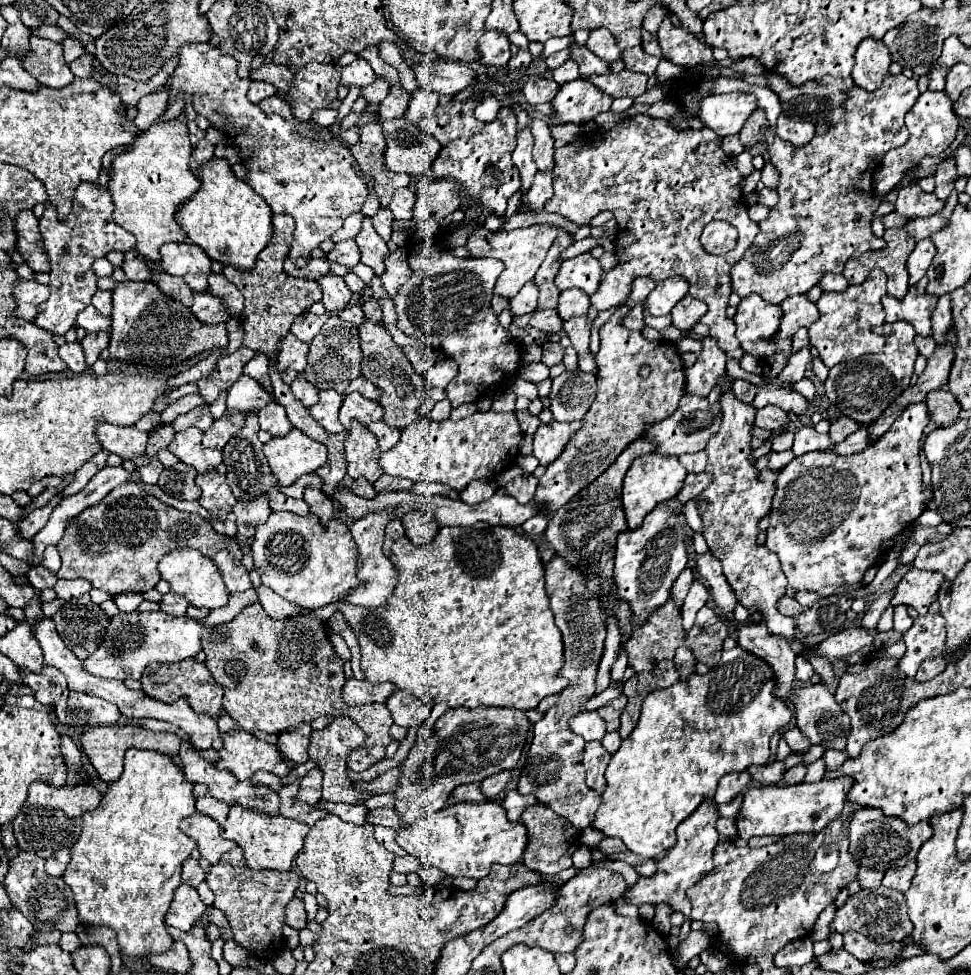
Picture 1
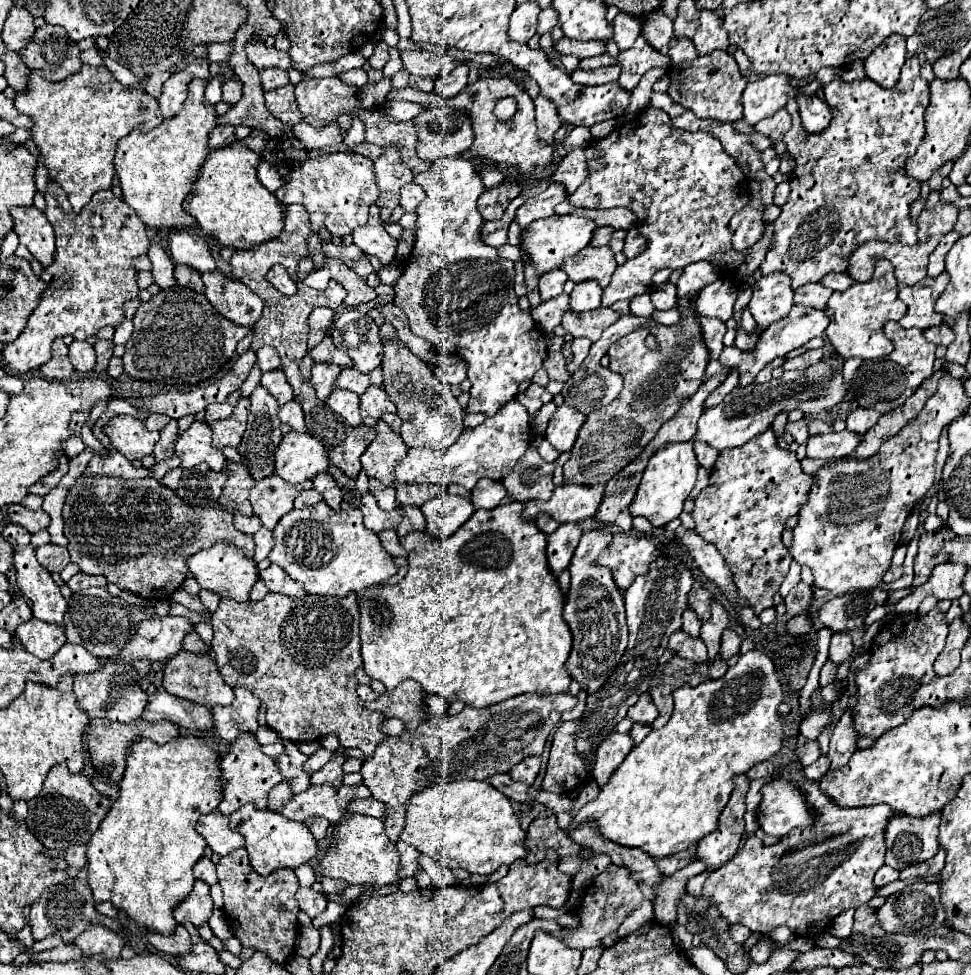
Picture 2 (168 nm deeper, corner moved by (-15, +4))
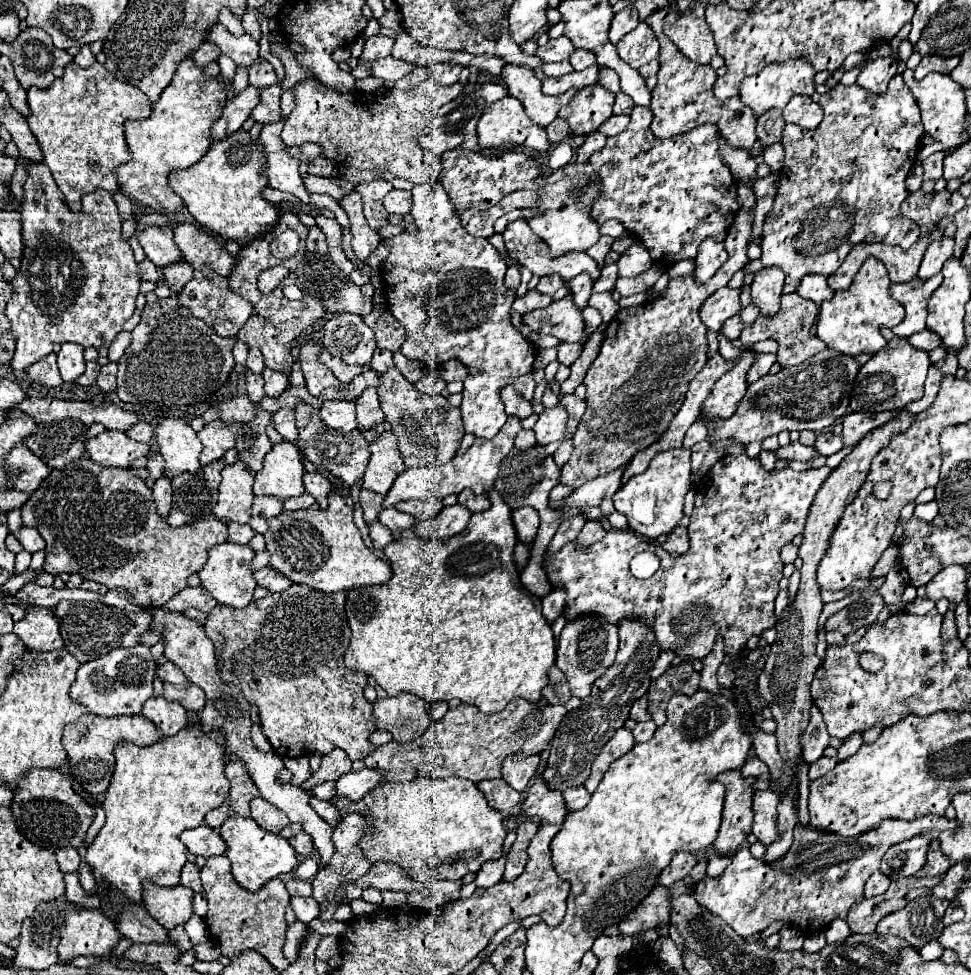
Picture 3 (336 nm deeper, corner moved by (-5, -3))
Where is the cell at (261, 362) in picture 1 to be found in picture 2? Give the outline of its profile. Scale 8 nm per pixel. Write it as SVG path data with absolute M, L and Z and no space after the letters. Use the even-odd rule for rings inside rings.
M262 347L262 349L256 351L256 355L258 355L258 367L260 367L262 373L282 369L282 361L280 361L280 355L276 353L276 349Z

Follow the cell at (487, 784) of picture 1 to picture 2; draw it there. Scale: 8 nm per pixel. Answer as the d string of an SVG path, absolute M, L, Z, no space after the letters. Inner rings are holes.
M526 757L510 771L510 777L512 781L522 781L526 785L532 785L538 771L540 771L540 757Z

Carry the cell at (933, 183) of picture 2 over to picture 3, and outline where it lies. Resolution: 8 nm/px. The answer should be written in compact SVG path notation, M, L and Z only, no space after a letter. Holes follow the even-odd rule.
M936 152L936 154L928 156L922 162L922 166L924 166L924 178L930 178L930 180L942 178L942 160L944 160L944 152Z

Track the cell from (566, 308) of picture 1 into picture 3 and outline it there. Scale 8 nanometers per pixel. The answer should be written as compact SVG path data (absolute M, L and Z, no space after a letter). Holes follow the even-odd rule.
M586 272L578 274L578 276L570 282L570 288L572 288L572 292L574 292L574 302L576 302L576 306L578 306L580 310L582 310L584 306L588 306L588 298L590 298L590 294L592 294L592 286L594 286L594 280L592 280L592 276L586 274Z

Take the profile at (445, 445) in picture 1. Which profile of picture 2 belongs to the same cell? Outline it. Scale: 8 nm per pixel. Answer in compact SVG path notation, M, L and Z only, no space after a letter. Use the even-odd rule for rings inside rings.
M518 399L508 401L504 407L498 409L496 415L486 417L486 421L474 429L464 429L458 441L444 449L408 449L406 457L396 465L396 481L402 483L434 483L434 485L462 485L466 489L474 489L478 479L504 479L518 459L528 451L532 443L532 427L530 427L530 415L524 405L518 403Z

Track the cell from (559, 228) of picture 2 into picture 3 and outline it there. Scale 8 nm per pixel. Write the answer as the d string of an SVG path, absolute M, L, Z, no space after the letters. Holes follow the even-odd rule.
M570 162L564 168L558 168L554 174L542 176L540 188L534 192L530 190L512 192L510 196L504 196L500 204L496 204L494 208L488 208L488 210L470 208L462 212L462 228L472 236L488 238L494 234L494 222L506 212L514 208L536 208L538 214L536 214L536 220L530 220L530 228L538 236L542 236L542 240L550 246L552 256L562 256L572 250L588 250L600 238L600 232L598 232L600 226L590 216L592 204L600 194L602 194L602 184L594 168L588 162L586 164Z

